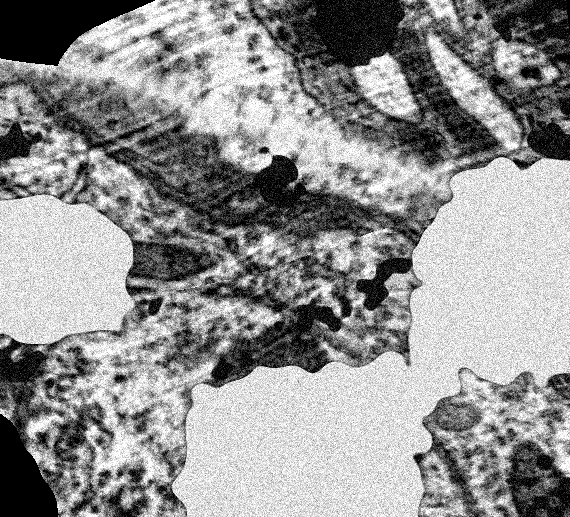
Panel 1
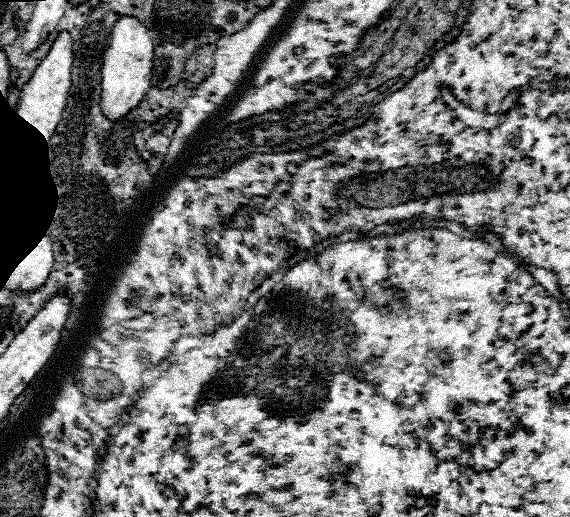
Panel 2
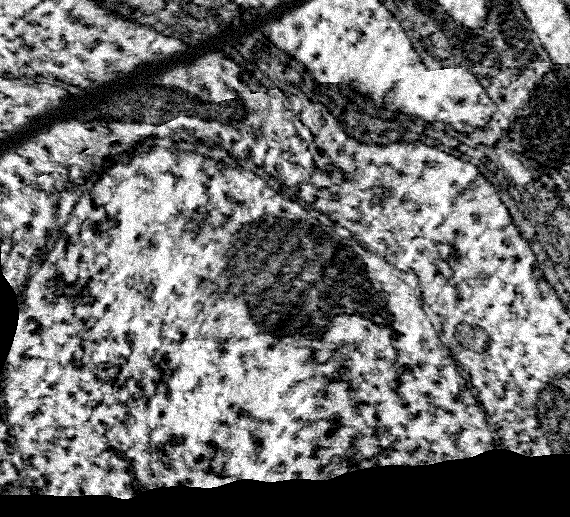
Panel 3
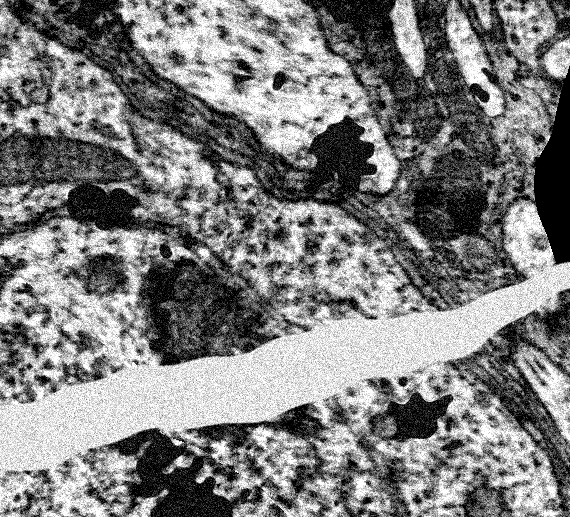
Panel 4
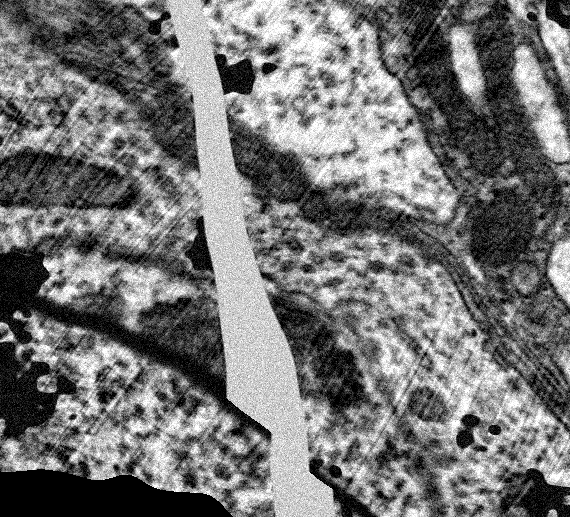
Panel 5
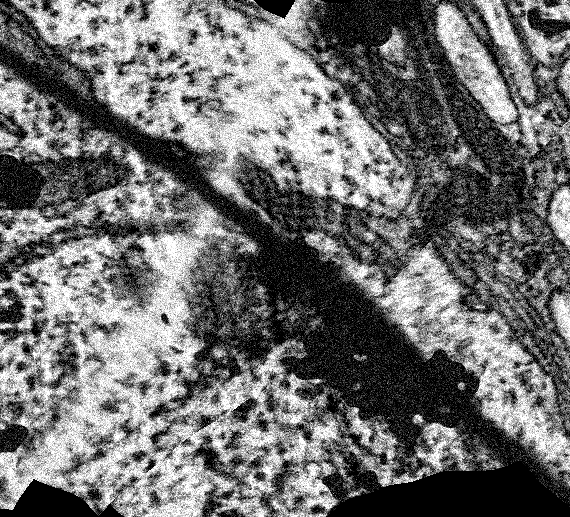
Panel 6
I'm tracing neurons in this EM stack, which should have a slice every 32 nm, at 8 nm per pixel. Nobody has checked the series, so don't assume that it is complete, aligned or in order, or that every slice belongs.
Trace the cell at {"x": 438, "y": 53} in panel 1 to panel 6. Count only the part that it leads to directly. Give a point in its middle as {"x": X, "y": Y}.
{"x": 474, "y": 65}

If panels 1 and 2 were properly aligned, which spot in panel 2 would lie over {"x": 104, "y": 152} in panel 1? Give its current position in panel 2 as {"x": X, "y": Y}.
{"x": 416, "y": 74}

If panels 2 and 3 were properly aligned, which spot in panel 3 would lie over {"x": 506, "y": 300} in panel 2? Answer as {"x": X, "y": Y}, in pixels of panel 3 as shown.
{"x": 104, "y": 226}

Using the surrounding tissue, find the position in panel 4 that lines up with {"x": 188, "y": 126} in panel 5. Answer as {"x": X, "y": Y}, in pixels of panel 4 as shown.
{"x": 145, "y": 84}

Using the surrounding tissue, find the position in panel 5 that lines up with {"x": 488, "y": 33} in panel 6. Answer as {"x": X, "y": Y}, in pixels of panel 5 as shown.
{"x": 556, "y": 81}

